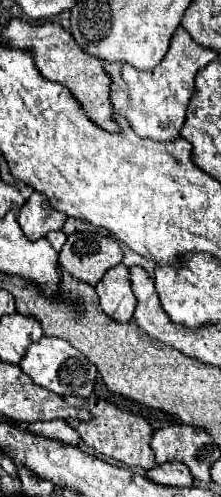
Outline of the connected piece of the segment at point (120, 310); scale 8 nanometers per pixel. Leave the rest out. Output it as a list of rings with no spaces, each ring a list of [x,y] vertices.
[[[124,264],[114,266],[104,274],[100,284],[96,286],[96,294],[100,298],[100,306],[116,322],[130,322],[134,308],[136,308],[136,296],[132,292],[130,282],[130,270]]]

